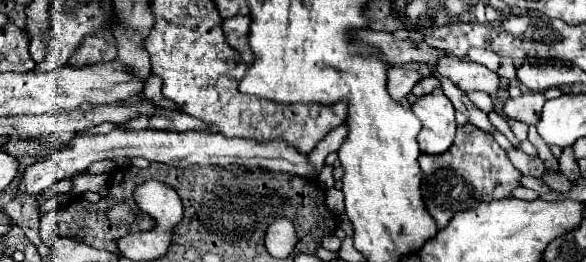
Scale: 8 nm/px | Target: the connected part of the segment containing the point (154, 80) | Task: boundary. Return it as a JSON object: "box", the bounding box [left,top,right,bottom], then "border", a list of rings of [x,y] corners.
{"box":[143,72,177,110],"border":[[[153,72],[144,83],[143,96],[161,108],[177,110],[177,105],[162,94],[162,81]]]}

